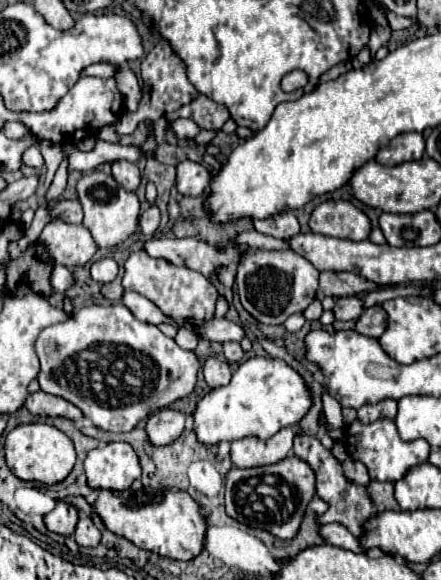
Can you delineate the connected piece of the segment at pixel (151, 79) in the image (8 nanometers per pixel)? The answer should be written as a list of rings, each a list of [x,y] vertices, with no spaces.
[[[160,40],[154,46],[154,50],[144,58],[144,62],[142,62],[142,80],[144,80],[144,88],[142,88],[144,96],[142,96],[140,108],[138,108],[138,112],[122,116],[116,122],[118,136],[132,136],[140,122],[146,122],[146,120],[156,122],[166,112],[178,110],[178,108],[182,108],[184,104],[188,104],[190,100],[194,100],[198,96],[196,88],[186,78],[186,66],[184,66],[184,62],[172,52],[172,48],[168,46],[168,42],[164,42],[164,40]]]

